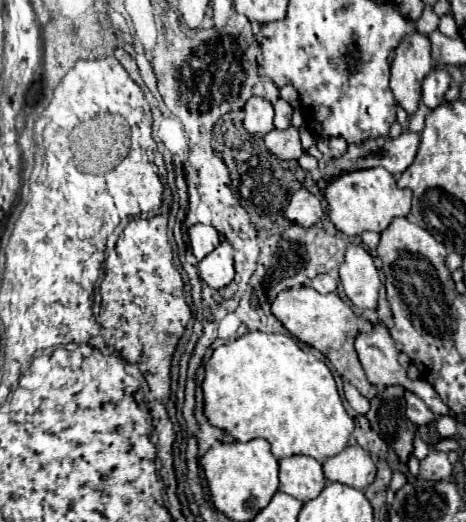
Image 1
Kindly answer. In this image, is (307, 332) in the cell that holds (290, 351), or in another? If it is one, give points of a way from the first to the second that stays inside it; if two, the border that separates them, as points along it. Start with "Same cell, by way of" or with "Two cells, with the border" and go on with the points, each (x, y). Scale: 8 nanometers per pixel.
Two cells, with the border (292, 336), (295, 339), (297, 339), (297, 341), (300, 344), (302, 344), (302, 346), (306, 347)

